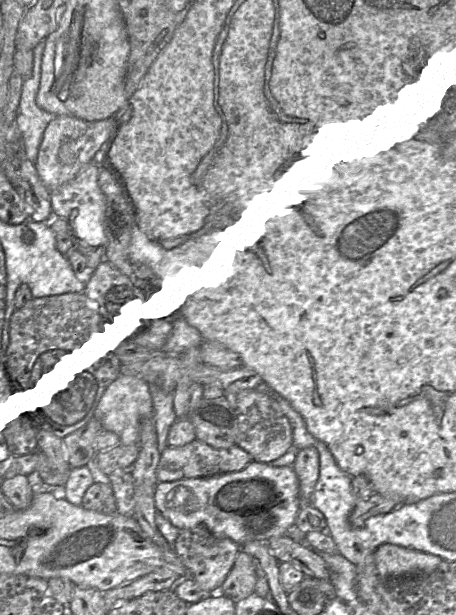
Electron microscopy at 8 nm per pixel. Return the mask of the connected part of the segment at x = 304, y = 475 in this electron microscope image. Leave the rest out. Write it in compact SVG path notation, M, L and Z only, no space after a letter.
M305 447L296 451L292 465L299 480L301 505L309 502L319 475L319 454L315 447Z

